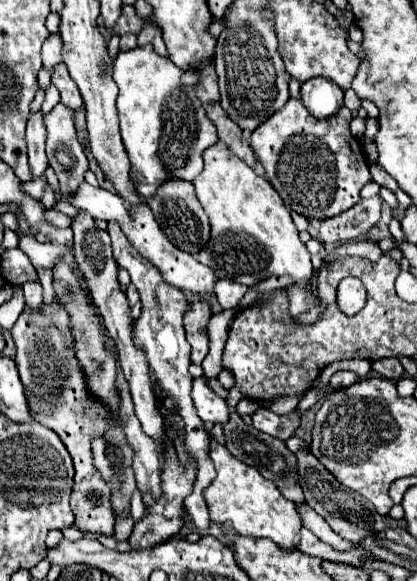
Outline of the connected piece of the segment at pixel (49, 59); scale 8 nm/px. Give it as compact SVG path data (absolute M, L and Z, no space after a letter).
M50 34L50 38L44 42L42 46L42 60L44 60L44 68L52 74L54 66L64 62L64 48L62 48L62 38L58 34Z

